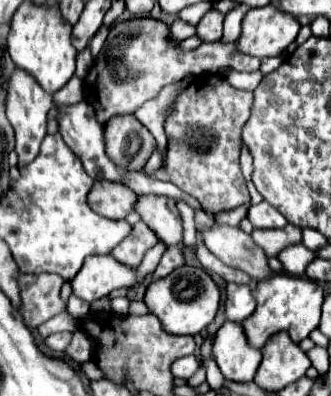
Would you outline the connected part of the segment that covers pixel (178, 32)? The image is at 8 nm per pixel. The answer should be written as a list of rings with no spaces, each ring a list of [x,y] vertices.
[[[179,19],[171,25],[171,37],[173,37],[173,39],[187,39],[187,37],[191,37],[191,35],[195,35],[195,27],[185,25],[185,23],[181,23]]]

